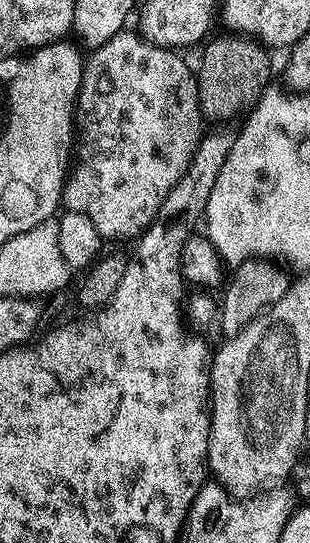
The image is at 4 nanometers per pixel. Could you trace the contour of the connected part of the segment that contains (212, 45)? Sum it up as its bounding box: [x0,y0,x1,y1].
[197,33,272,121]

